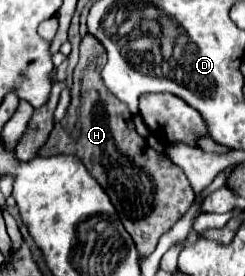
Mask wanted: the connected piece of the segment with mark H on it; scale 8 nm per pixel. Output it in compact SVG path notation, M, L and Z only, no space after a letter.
M86 34L80 44L80 62L74 70L68 114L64 120L54 124L54 130L40 154L76 154L110 196L122 224L138 244L138 254L150 256L160 236L168 232L190 208L194 192L182 168L174 166L168 156L158 154L136 132L128 106L114 98L102 82L100 70L104 64L106 52L102 44Z

